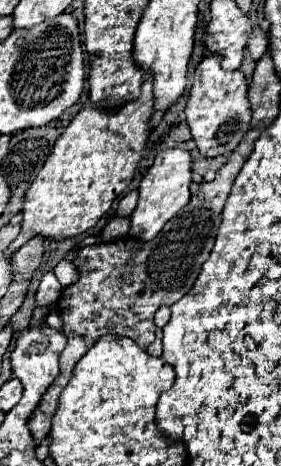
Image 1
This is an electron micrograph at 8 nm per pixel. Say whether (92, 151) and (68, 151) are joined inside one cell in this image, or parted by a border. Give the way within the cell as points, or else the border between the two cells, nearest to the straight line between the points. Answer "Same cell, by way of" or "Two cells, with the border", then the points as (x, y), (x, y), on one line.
Same cell, by way of (80, 148)

